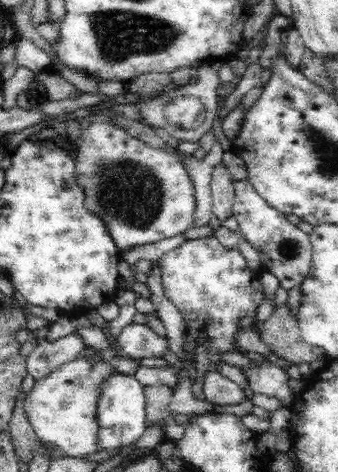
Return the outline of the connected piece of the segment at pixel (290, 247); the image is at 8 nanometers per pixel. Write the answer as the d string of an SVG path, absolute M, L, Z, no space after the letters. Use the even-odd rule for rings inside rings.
M234 181L235 200L232 213L239 223L238 232L258 252L262 271L278 279L278 287L288 291L300 286L310 269L312 248L309 235L286 220L286 216L268 205L247 181Z

